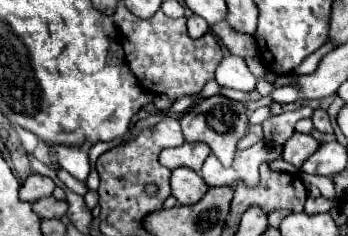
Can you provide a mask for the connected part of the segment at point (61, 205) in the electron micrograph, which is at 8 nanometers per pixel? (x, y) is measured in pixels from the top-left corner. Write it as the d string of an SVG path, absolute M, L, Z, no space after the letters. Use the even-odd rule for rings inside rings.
M44 197L44 199L38 199L32 209L42 217L42 219L54 219L54 217L62 217L68 209L68 203L66 201L58 201L54 197Z

